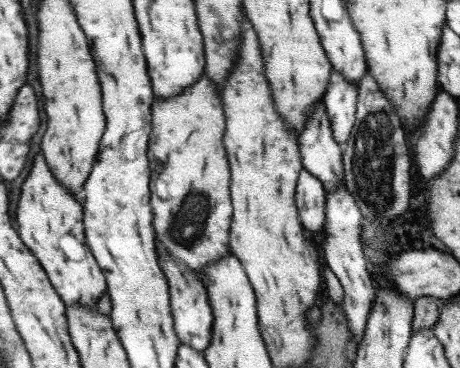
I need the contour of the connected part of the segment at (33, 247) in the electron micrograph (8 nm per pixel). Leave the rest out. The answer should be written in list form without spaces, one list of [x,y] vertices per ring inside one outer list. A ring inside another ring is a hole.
[[[43,152],[36,155],[31,172],[23,183],[16,211],[18,232],[26,246],[39,257],[66,307],[73,303],[83,303],[87,307],[98,306],[99,300],[109,288],[106,274],[87,241],[83,206],[83,199],[78,198],[51,171]]]

